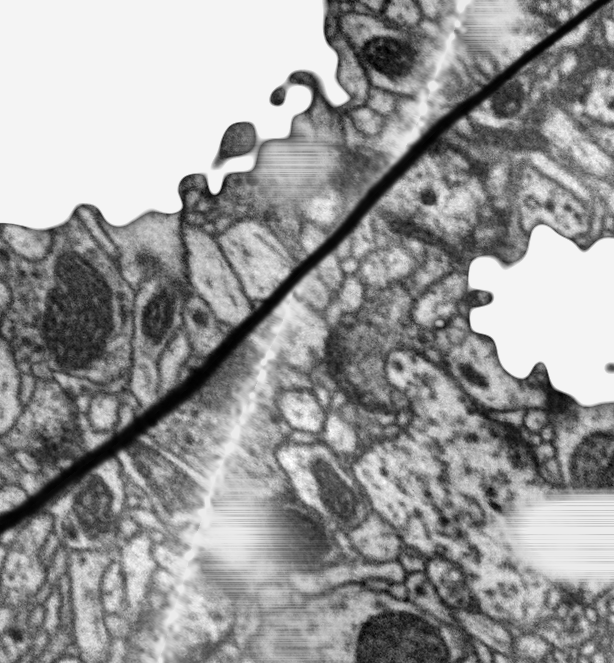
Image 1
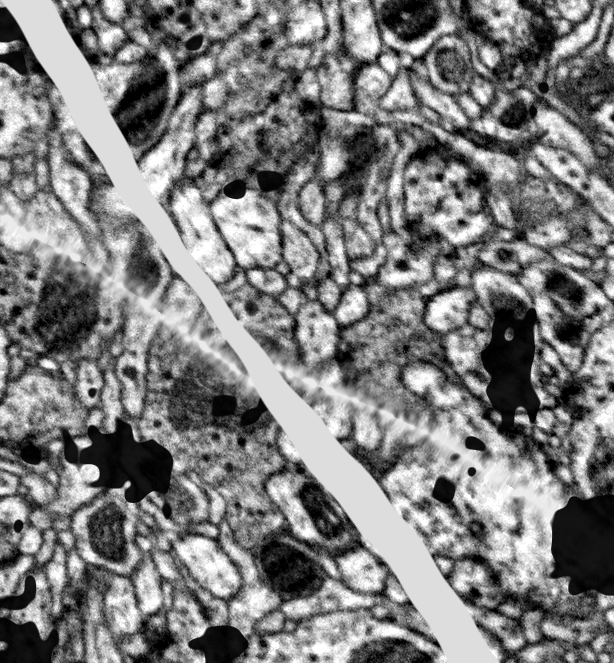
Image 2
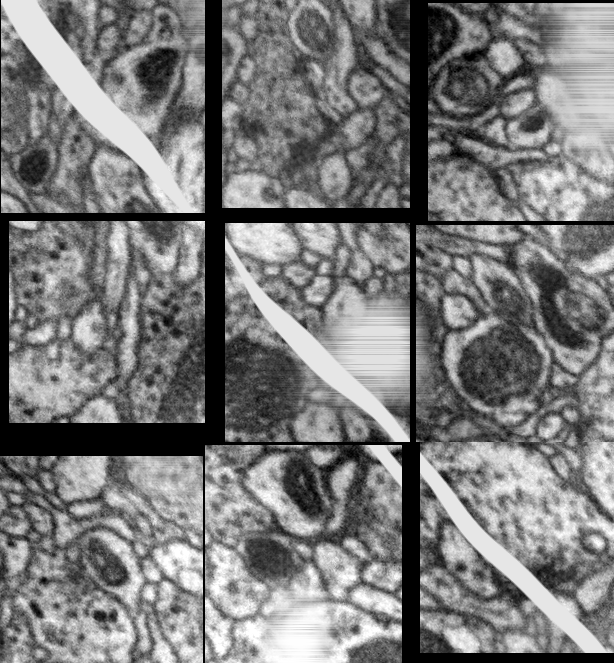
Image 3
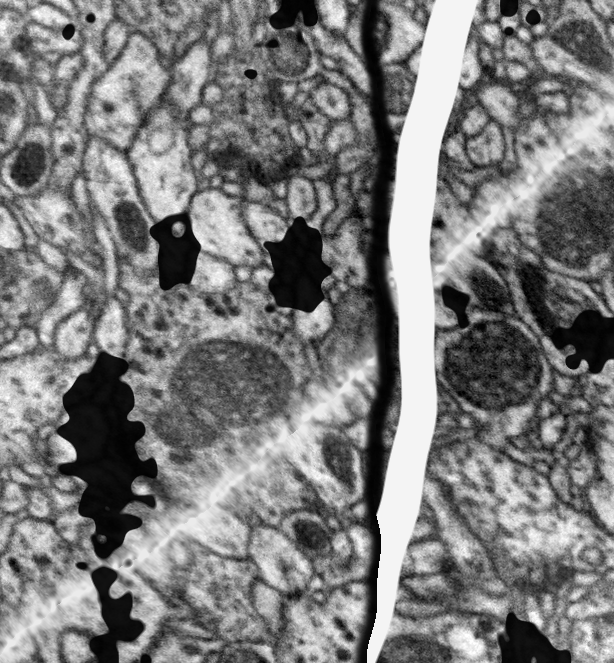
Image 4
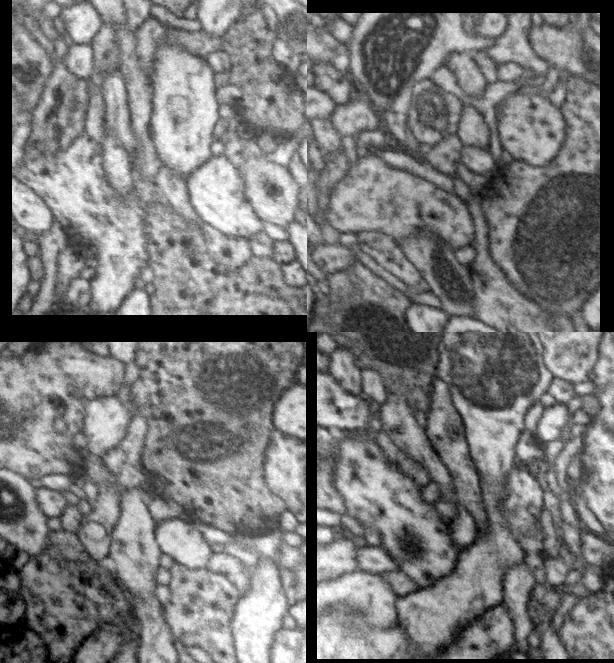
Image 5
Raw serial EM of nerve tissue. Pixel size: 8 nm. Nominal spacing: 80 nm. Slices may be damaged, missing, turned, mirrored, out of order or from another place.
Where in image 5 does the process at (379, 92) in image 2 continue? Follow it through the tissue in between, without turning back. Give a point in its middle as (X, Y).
(309, 102)

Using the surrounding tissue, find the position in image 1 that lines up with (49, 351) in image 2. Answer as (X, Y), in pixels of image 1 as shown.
(60, 363)

